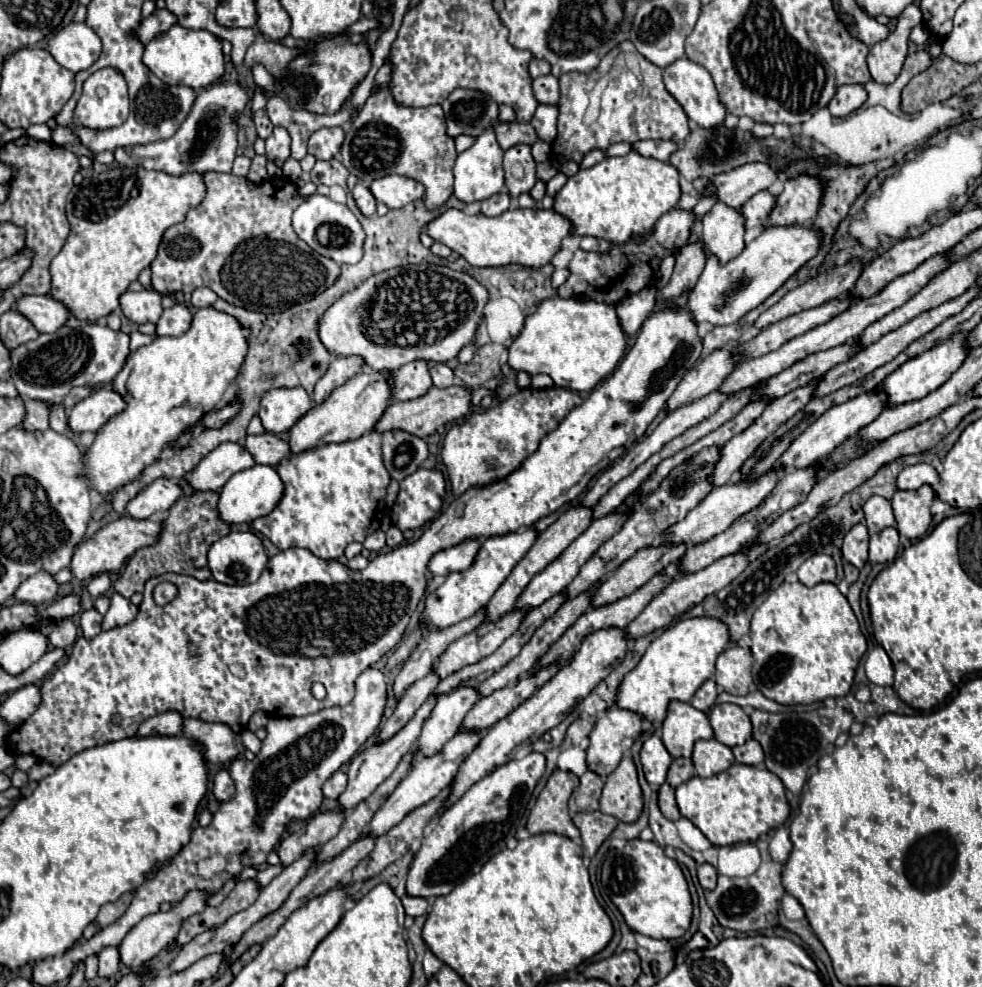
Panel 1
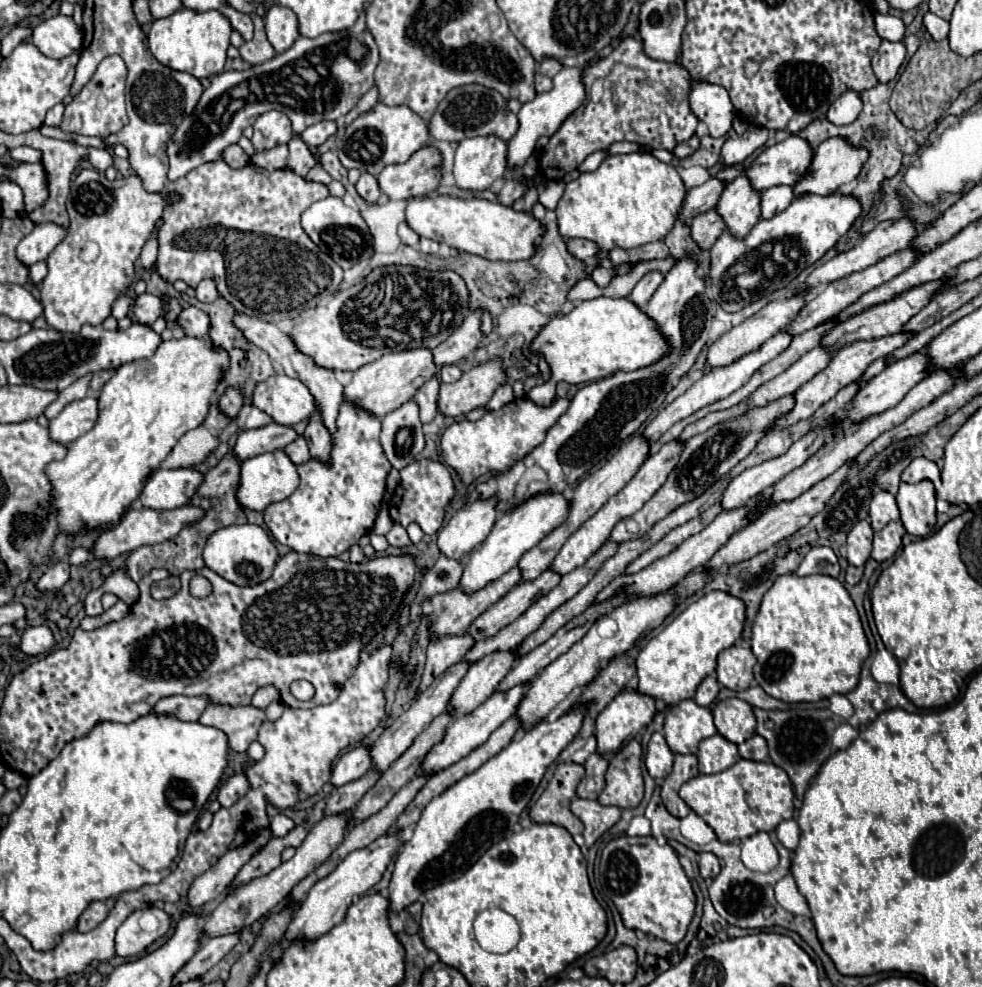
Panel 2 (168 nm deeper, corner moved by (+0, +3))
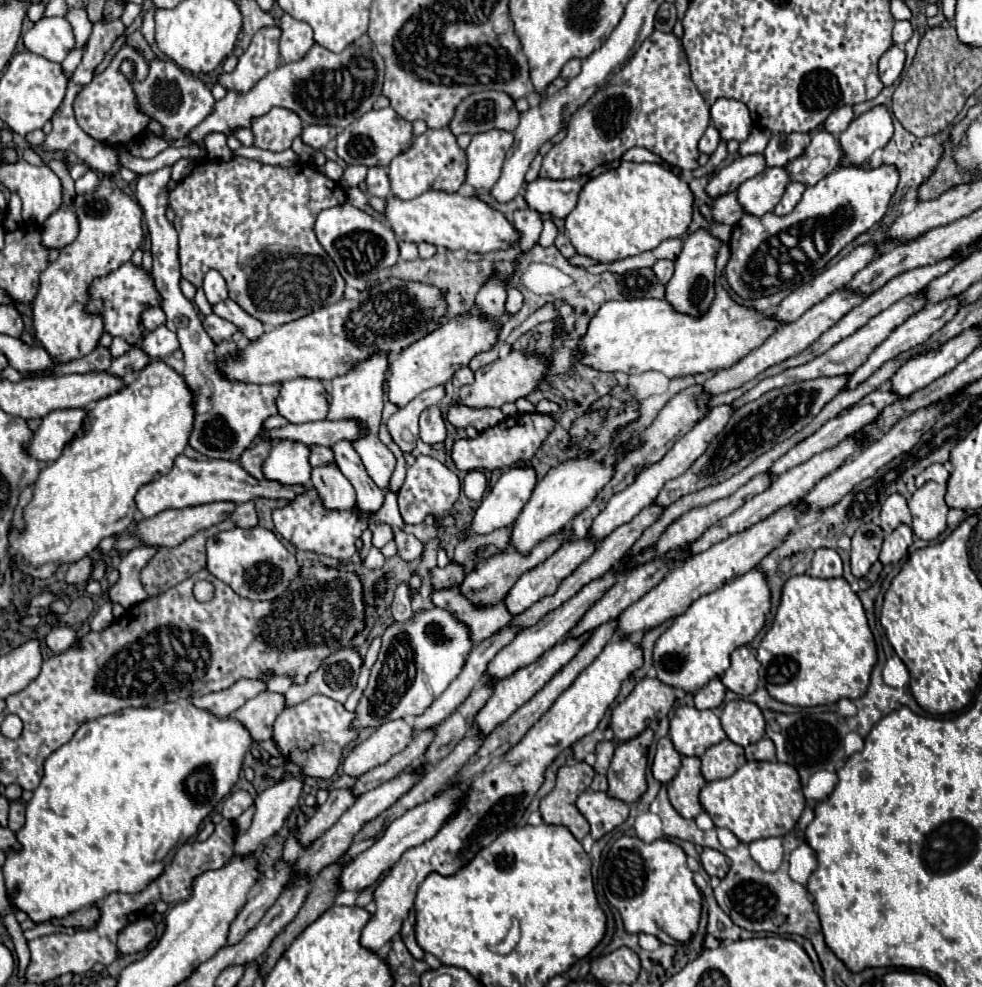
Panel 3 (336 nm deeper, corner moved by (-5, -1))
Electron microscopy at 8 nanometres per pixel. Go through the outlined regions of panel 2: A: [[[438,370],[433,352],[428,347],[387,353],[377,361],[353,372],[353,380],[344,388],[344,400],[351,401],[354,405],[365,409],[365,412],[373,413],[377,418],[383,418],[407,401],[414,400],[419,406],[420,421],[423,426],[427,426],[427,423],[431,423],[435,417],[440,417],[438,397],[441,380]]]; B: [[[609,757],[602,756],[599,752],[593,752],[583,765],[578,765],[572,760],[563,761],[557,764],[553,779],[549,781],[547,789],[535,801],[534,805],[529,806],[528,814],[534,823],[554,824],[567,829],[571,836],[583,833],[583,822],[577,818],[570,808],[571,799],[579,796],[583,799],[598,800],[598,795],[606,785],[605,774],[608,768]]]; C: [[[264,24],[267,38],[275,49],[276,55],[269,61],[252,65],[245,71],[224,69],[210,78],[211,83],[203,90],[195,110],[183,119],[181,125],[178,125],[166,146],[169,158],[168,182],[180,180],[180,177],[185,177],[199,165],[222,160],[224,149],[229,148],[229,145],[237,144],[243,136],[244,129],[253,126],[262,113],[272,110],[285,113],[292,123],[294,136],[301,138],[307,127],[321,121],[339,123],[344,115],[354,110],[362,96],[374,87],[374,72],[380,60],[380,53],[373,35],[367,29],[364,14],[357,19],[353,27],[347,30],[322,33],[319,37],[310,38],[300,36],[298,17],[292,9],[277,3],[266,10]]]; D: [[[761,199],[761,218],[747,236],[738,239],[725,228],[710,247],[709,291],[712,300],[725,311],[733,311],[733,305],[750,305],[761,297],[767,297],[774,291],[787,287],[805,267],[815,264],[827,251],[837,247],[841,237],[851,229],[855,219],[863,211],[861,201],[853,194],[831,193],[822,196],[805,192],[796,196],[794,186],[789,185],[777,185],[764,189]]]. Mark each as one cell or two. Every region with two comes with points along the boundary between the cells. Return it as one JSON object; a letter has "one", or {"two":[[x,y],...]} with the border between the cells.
{"A":{"two":[[438,376],[435,375],[427,380],[416,391],[414,399]]},"B":{"two":[[584,766],[585,774],[576,786],[576,795]]},"C":{"two":[[299,35],[289,48],[276,54]]},"D":{"two":[[795,195],[781,212],[771,218],[761,218]]}}

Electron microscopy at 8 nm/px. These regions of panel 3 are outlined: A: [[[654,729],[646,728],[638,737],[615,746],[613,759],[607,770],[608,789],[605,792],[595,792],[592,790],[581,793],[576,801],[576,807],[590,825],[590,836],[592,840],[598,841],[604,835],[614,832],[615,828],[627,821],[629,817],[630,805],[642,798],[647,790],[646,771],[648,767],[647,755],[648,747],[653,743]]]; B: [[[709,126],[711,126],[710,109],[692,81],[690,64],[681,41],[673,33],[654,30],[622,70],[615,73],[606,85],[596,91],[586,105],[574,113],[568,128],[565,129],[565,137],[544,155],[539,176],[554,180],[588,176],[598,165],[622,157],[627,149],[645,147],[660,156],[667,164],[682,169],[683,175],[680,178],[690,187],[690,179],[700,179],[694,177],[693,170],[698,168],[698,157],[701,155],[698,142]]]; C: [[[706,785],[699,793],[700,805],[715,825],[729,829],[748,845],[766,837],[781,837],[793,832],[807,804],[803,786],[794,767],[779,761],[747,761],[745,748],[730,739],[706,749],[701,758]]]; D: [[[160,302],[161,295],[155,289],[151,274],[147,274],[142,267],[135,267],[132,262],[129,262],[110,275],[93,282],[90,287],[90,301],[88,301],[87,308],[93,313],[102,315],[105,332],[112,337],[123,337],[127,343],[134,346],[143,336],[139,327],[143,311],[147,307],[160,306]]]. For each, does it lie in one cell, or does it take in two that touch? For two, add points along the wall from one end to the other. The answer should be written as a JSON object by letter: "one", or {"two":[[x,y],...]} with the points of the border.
{"A":{"two":[[605,791],[610,797],[623,800],[629,805]]},"B":"one","C":{"two":[[747,761],[731,775],[706,782]]},"D":"one"}

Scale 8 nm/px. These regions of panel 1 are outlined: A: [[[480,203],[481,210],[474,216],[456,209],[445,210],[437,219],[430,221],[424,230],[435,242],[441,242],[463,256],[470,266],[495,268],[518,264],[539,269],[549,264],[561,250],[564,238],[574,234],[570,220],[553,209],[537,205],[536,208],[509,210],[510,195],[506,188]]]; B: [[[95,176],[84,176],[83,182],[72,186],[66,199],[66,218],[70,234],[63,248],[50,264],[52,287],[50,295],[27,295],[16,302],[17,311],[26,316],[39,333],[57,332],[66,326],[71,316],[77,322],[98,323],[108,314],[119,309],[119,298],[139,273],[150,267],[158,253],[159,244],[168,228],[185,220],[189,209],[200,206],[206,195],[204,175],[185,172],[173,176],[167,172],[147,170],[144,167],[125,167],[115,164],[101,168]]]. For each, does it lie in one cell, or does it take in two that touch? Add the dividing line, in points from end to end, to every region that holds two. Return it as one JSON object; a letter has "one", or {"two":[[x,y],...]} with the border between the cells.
{"A":{"two":[[508,209],[492,216],[479,213]]},"B":{"two":[[49,295],[54,299],[58,299],[72,315]]}}

